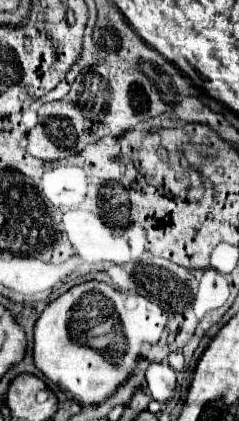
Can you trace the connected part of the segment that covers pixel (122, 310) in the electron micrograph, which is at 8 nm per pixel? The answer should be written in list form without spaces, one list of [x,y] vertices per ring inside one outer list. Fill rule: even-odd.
[[[86,281],[52,301],[36,321],[34,363],[52,383],[56,383],[62,391],[68,391],[72,399],[80,405],[100,405],[108,397],[112,397],[120,385],[128,381],[140,357],[142,345],[156,345],[164,327],[166,313],[146,297],[138,293],[120,293],[100,281]],[[106,331],[118,331],[124,337],[128,337],[128,341],[100,341],[100,337],[106,335]]]

